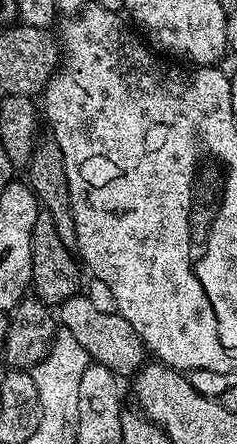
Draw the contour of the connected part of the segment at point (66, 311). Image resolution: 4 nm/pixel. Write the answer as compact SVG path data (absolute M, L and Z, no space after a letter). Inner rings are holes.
M83 294L69 297L59 306L58 312L60 325L73 334L94 363L105 365L118 376L134 375L143 366L147 356L146 345L133 326L119 313L106 314L94 309L92 302Z

